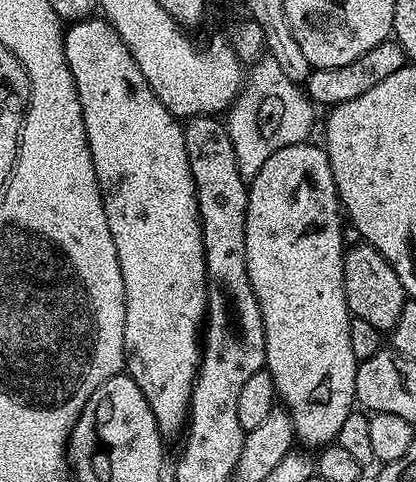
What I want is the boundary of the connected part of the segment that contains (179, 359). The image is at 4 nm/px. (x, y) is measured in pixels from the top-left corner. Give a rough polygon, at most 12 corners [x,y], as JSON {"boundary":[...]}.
{"boundary":[[67,25],[122,270],[127,375],[179,433],[208,315],[181,121]]}

